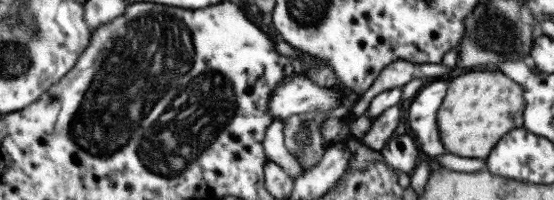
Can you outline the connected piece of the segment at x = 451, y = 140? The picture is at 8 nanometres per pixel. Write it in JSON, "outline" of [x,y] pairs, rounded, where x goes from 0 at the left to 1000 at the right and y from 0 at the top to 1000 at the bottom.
{"outline":[[[847,355],[810,400],[807,470],[789,550],[789,660],[810,770],[875,790],[913,660],[944,610],[944,440],[904,355]]]}

